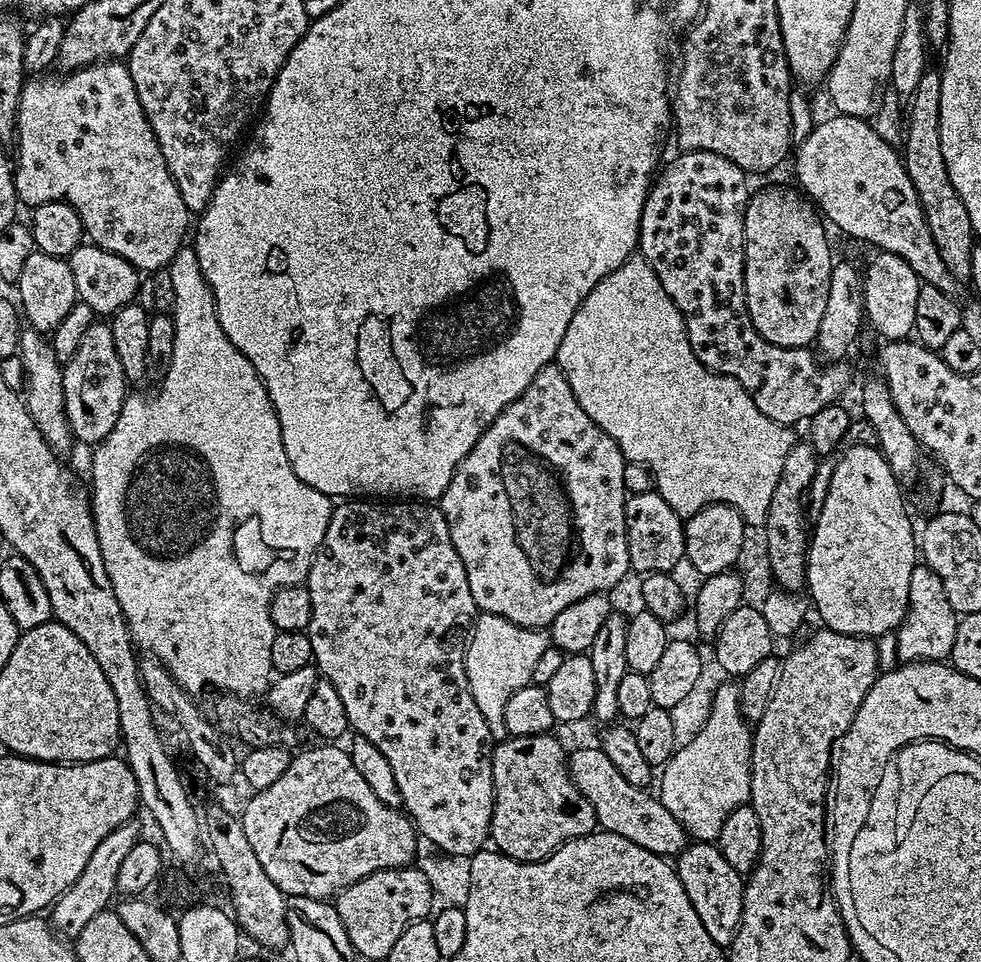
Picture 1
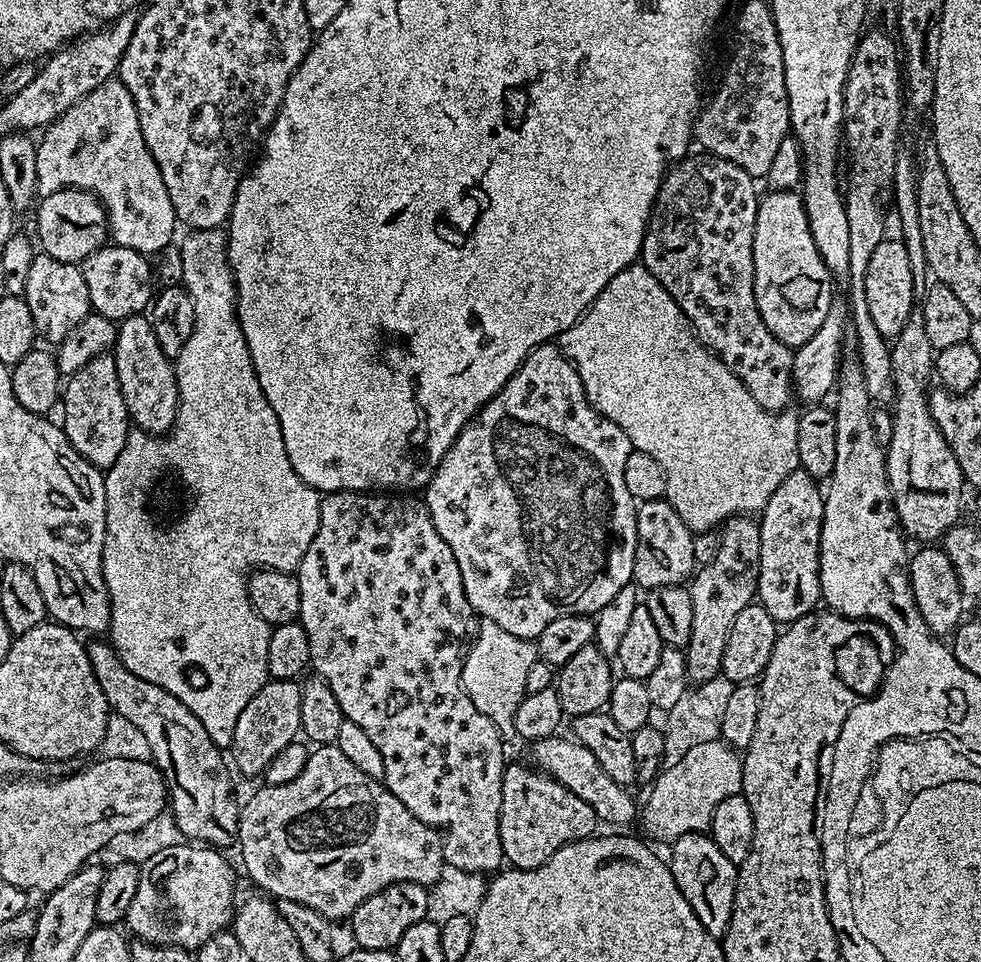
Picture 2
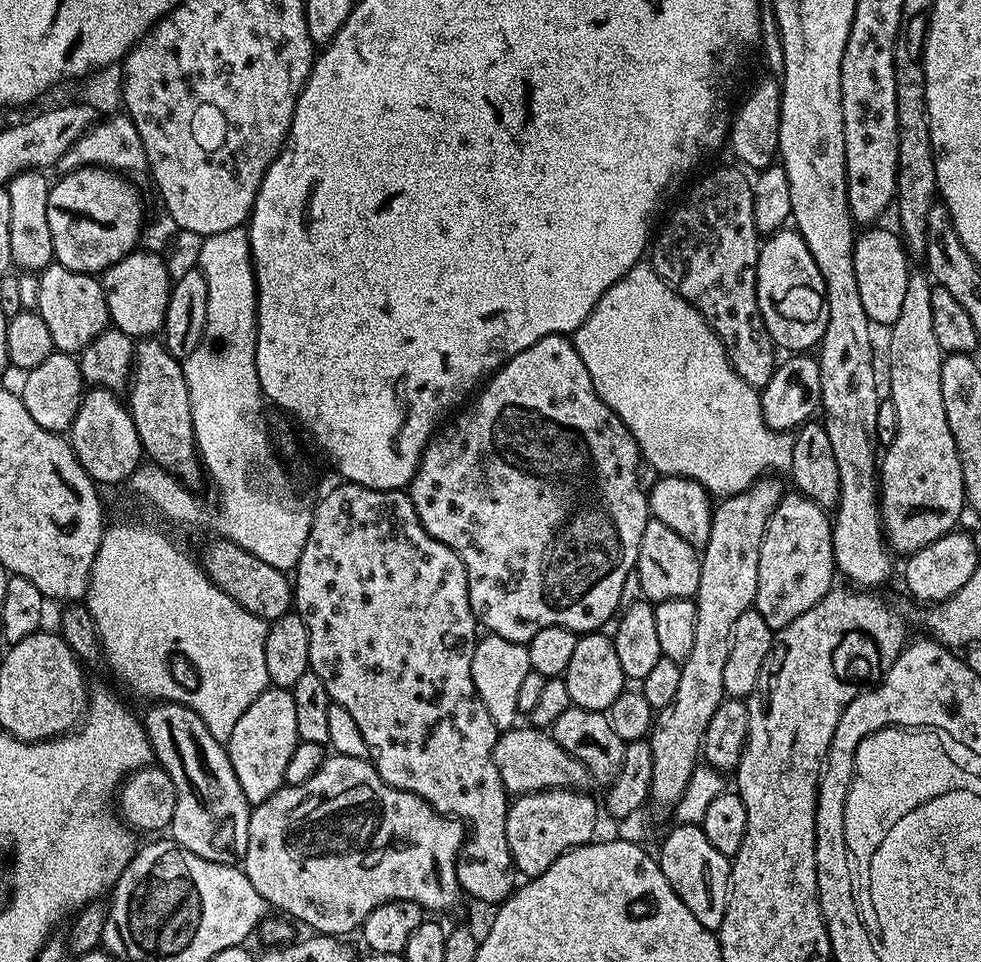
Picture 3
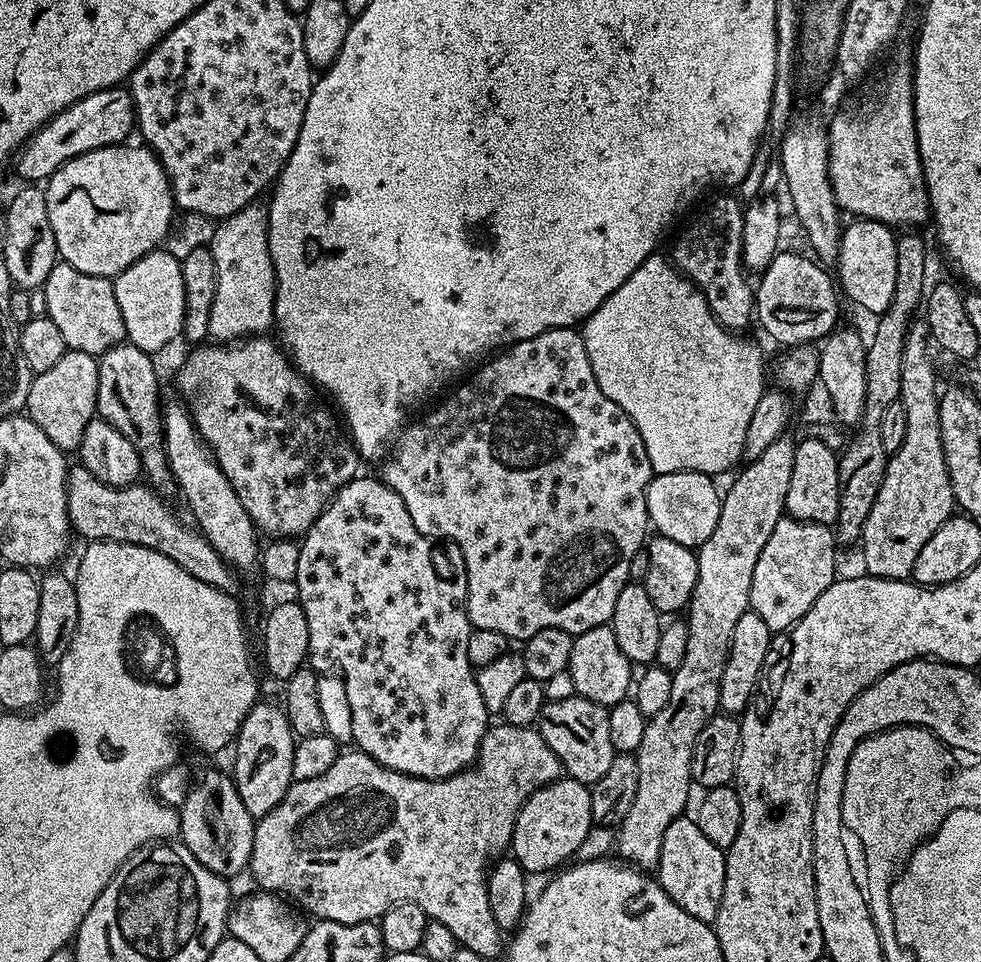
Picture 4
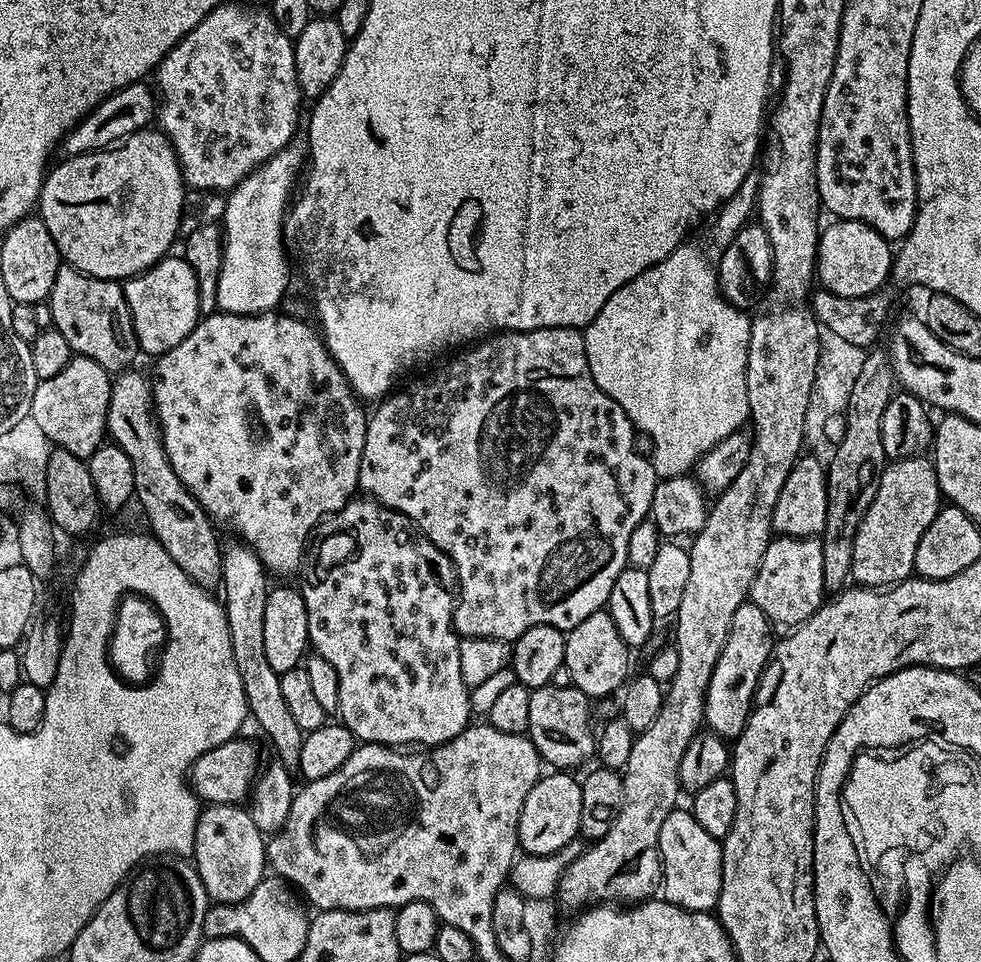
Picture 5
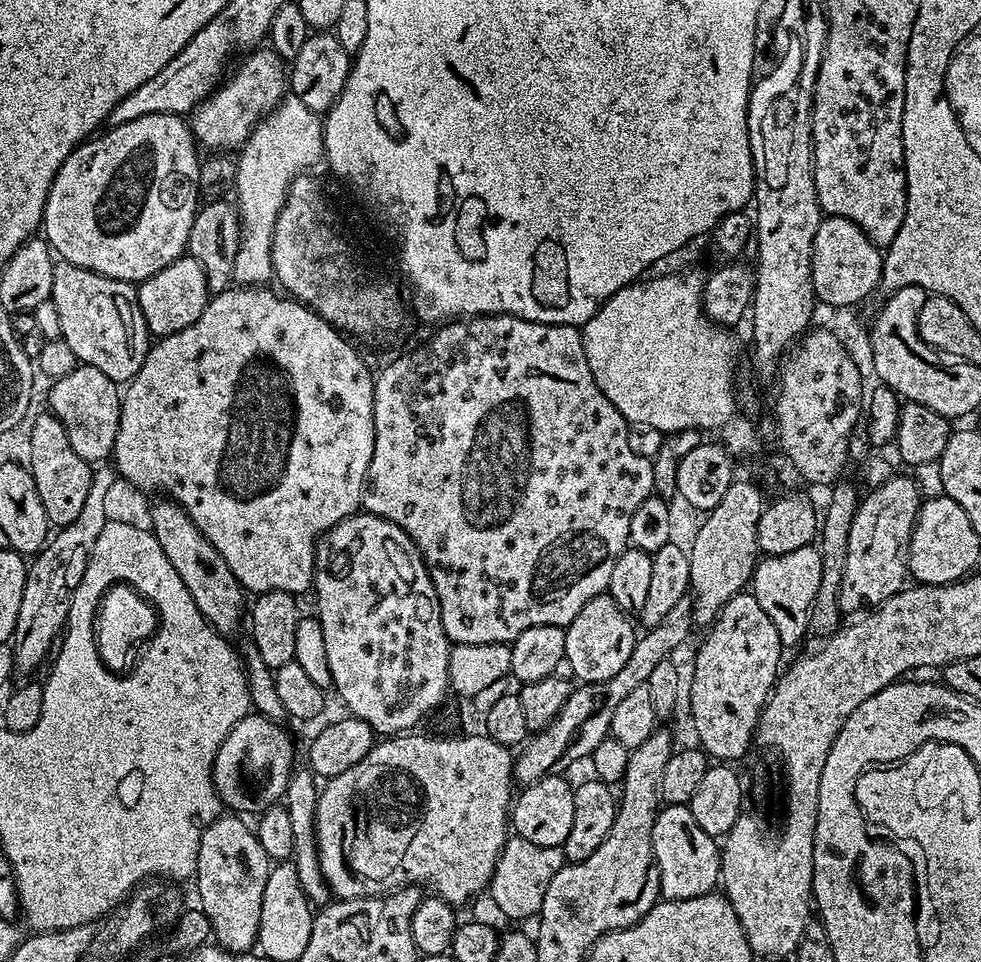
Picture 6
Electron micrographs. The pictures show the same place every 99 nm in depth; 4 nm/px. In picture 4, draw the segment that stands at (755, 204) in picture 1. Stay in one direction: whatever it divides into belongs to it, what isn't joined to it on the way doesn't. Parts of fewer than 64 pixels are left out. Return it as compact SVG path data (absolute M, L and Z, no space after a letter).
M787 250L777 252L767 270L759 273L760 285L757 283L754 288L755 319L757 321L760 319L761 326L778 343L784 344L783 346L808 346L816 342L812 340L823 341L828 333L837 327L838 321L836 319L840 316L840 304L836 301L838 292L833 281L830 276L830 281L828 281L828 276L824 273L827 271L815 259L805 256L799 256L798 253L787 252Z

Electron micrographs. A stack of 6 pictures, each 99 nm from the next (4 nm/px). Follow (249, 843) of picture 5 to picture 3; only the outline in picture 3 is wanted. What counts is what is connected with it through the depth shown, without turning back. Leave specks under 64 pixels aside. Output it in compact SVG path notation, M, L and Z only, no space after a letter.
M156 702L151 707L142 716L144 732L152 743L155 763L170 774L176 791L171 839L210 862L235 865L243 861L252 808L242 794L242 786L238 786L238 778L234 778L227 747L214 739L206 730L206 722L192 708L167 702Z

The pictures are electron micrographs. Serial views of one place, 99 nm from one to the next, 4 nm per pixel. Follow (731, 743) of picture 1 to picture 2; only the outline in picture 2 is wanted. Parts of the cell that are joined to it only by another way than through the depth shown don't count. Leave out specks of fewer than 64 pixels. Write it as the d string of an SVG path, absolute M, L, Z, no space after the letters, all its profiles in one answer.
M724 741L693 746L678 764L665 767L649 787L650 794L640 810L640 823L645 832L665 844L671 844L686 833L705 833L712 825L714 809L719 802L743 791L742 772L739 753Z

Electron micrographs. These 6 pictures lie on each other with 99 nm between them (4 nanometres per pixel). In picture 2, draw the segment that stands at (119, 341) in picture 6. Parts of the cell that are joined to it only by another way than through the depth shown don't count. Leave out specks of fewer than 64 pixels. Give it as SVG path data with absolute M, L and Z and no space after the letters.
M36 254L33 258L22 298L30 306L30 314L34 314L37 337L41 341L49 340L52 346L61 344L92 311L90 290L86 290L83 271L77 265L58 262L58 258L43 254Z

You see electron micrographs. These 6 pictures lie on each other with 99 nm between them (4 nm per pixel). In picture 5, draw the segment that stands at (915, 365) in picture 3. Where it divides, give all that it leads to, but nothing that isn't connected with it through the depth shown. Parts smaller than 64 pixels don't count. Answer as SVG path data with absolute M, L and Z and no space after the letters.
M923 455L893 459L885 467L878 494L858 526L858 538L854 538L854 562L852 580L857 585L883 590L900 584L913 575L918 554L918 542L930 522L942 507L942 493L936 477L936 465Z

